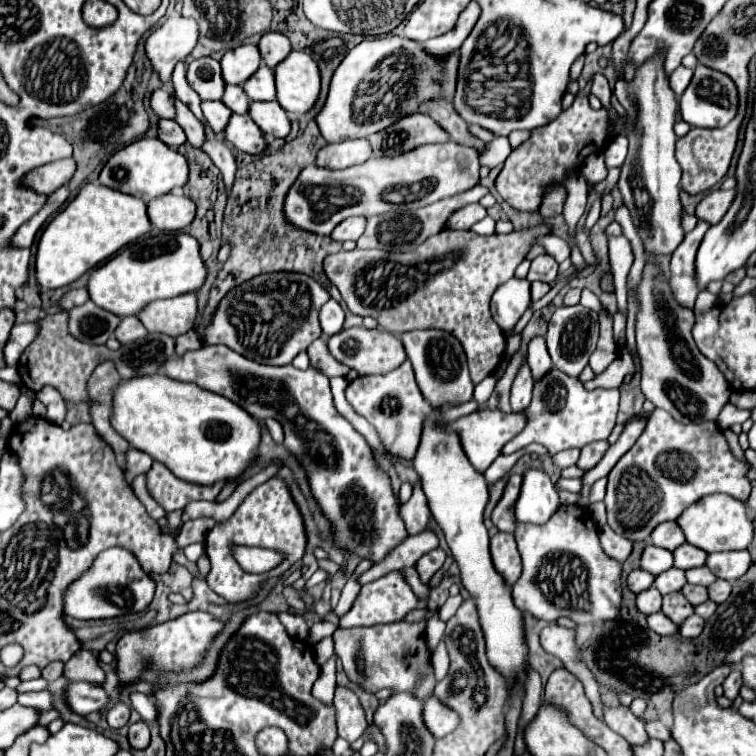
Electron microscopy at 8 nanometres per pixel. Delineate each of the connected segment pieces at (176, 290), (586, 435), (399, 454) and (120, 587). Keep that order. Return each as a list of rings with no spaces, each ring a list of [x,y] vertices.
[[[161,233],[143,237],[121,249],[107,263],[97,267],[87,281],[89,297],[95,305],[119,315],[137,315],[147,303],[155,299],[177,297],[197,291],[205,281],[207,269],[199,255],[199,243],[187,233]]]
[[[553,369],[539,383],[535,383],[533,401],[525,411],[525,415],[529,417],[529,423],[513,441],[509,441],[501,449],[501,455],[515,453],[529,443],[539,443],[553,457],[559,451],[573,449],[573,447],[581,449],[587,443],[607,439],[611,435],[611,429],[615,427],[617,405],[619,405],[619,389],[587,391],[579,383],[579,379]]]
[[[409,359],[385,375],[353,379],[345,389],[345,397],[355,409],[355,413],[365,417],[377,429],[377,435],[391,457],[403,461],[413,459],[419,445],[423,421],[427,415],[431,415],[431,407],[429,403],[425,403],[425,397],[421,395],[415,383],[415,375]]]
[[[111,547],[101,551],[89,571],[65,589],[63,615],[73,619],[107,619],[123,615],[125,611],[141,611],[151,603],[151,591],[155,591],[155,581],[143,571],[137,557],[123,547]]]

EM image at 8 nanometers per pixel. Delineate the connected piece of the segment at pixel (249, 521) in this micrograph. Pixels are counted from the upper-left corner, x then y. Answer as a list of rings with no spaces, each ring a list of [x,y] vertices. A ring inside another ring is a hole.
[[[273,477],[267,483],[255,487],[243,503],[237,507],[237,511],[223,523],[217,523],[205,537],[205,553],[211,561],[211,571],[207,575],[207,585],[213,587],[215,593],[225,597],[229,603],[241,603],[247,599],[253,599],[267,577],[279,577],[287,569],[291,569],[293,563],[303,559],[307,549],[307,533],[305,533],[305,523],[303,515],[293,501],[287,485],[283,479]],[[235,545],[247,545],[247,547],[267,547],[267,549],[281,549],[287,553],[287,559],[283,565],[275,567],[271,573],[263,575],[251,575],[239,567],[239,563],[233,557],[233,547]]]

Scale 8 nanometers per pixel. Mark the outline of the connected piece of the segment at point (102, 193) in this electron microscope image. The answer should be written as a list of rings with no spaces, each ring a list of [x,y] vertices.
[[[87,183],[41,233],[35,255],[35,279],[43,289],[65,287],[101,261],[115,255],[127,243],[149,233],[149,229],[151,223],[145,201],[103,185]]]

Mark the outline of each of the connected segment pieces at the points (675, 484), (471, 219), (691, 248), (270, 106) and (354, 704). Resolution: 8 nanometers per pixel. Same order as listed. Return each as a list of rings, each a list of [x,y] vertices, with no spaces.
[[[655,409],[643,435],[637,439],[637,443],[617,461],[617,465],[609,473],[607,483],[607,523],[609,527],[627,537],[629,541],[645,541],[649,539],[653,527],[657,527],[663,521],[675,521],[685,507],[701,499],[709,493],[727,493],[739,501],[747,501],[751,493],[751,483],[745,477],[749,471],[749,465],[743,461],[737,461],[723,437],[723,431],[715,423],[691,423],[683,425],[677,423],[667,411]]]
[[[479,203],[475,205],[467,205],[463,209],[457,209],[445,223],[447,229],[469,229],[473,223],[481,221],[483,217],[487,217],[485,207],[481,207]]]
[[[699,221],[697,227],[685,235],[683,243],[675,249],[675,253],[671,257],[669,285],[671,285],[673,297],[677,299],[677,303],[681,303],[681,307],[693,309],[695,299],[701,291],[697,287],[697,279],[695,279],[695,253],[699,249],[699,243],[707,229],[709,229],[709,223]]]
[[[277,101],[251,103],[249,117],[259,125],[259,129],[263,133],[269,133],[273,137],[287,137],[287,133],[291,131],[287,113],[281,109],[281,105]]]
[[[337,687],[333,705],[337,709],[339,737],[347,739],[349,743],[357,741],[367,727],[365,713],[363,713],[363,707],[361,707],[357,695],[347,687]]]

